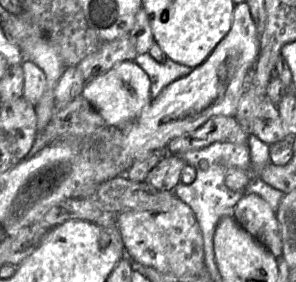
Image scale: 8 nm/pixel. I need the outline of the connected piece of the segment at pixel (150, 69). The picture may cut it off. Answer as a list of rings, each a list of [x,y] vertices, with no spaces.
[[[148,53],[138,55],[134,62],[147,74],[150,81],[150,98],[154,100],[160,92],[167,87],[169,84],[175,82],[178,79],[181,79],[189,75],[193,68],[180,65],[167,59],[165,62],[158,63],[156,62]]]

